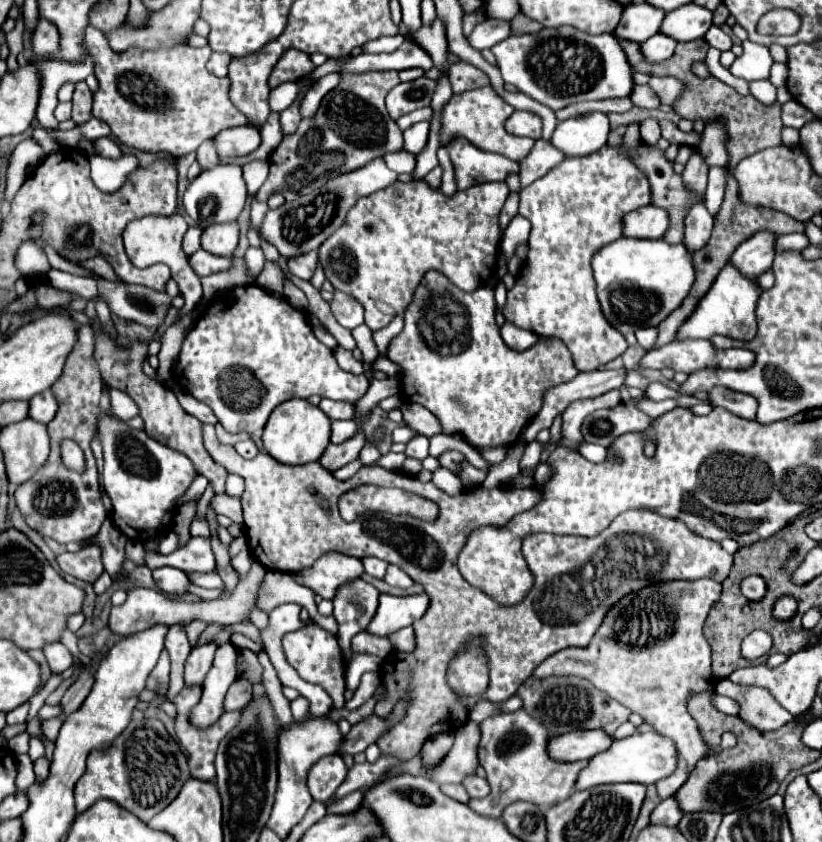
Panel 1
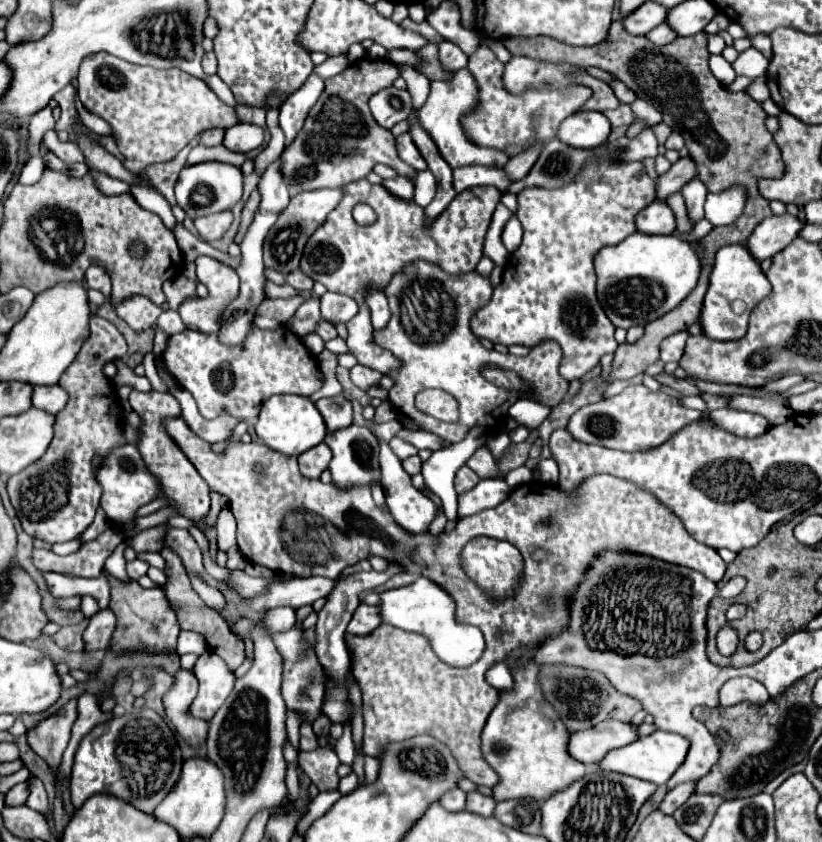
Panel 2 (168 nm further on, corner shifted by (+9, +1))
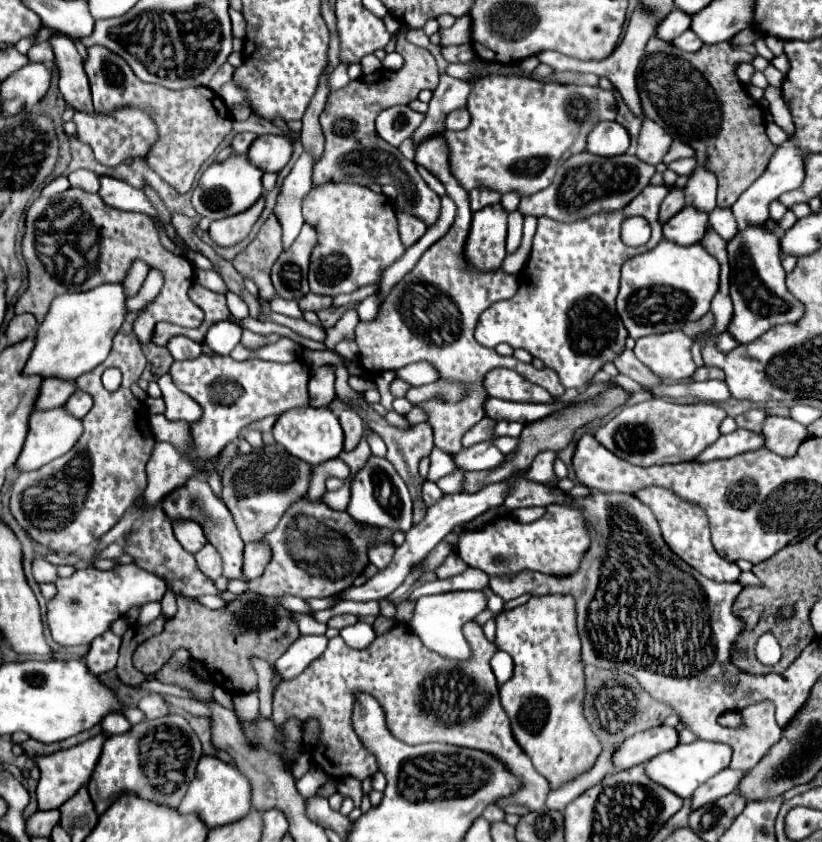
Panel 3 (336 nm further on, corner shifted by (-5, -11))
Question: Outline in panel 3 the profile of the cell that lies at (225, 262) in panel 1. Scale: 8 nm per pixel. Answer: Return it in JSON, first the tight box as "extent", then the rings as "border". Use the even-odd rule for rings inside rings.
{"extent":[227,292,249,320],"border":[[[227,292],[227,306],[229,306],[229,312],[235,320],[243,320],[249,316],[249,310],[247,310],[247,304],[233,292]]]}

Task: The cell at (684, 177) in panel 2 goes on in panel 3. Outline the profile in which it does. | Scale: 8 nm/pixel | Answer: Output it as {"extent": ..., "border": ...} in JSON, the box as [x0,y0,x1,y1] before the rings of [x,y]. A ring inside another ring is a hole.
{"extent":[659,188,685,224],"border":[[[671,188],[669,194],[667,194],[667,198],[663,200],[663,204],[661,204],[661,208],[659,208],[659,222],[665,224],[665,222],[667,222],[671,216],[675,216],[683,206],[685,206],[683,190]]]}

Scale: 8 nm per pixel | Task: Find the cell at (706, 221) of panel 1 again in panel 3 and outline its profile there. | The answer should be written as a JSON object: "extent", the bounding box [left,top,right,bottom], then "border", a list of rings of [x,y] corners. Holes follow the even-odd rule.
{"extent":[683,166,717,212],"border":[[[695,166],[695,170],[689,174],[689,180],[683,188],[685,202],[693,208],[699,208],[703,212],[711,212],[715,208],[715,194],[717,194],[717,178],[711,170],[703,166]]]}

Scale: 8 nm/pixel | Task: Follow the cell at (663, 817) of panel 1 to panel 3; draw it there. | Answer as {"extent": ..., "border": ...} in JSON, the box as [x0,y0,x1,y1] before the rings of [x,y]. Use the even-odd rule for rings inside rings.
{"extent":[693,768,747,808],"border":[[[731,768],[719,772],[711,780],[707,780],[707,784],[703,784],[703,788],[699,788],[699,792],[695,792],[693,808],[701,808],[703,804],[709,804],[711,800],[717,800],[719,796],[735,792],[745,774],[747,774],[745,770],[731,770]]]}

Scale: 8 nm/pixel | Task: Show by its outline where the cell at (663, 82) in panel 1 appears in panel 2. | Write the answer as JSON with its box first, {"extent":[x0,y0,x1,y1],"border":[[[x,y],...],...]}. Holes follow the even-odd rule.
{"extent":[631,100,661,126],"border":[[[635,100],[635,102],[631,104],[631,108],[633,108],[633,112],[635,112],[635,118],[645,120],[649,126],[655,126],[655,124],[661,122],[661,112],[659,112],[657,106],[655,106],[653,102],[649,102],[649,100]]]}

